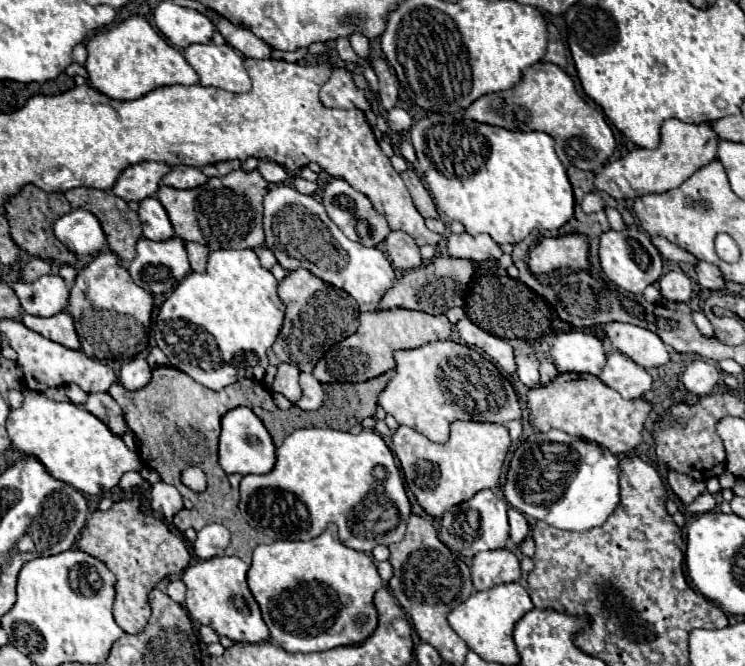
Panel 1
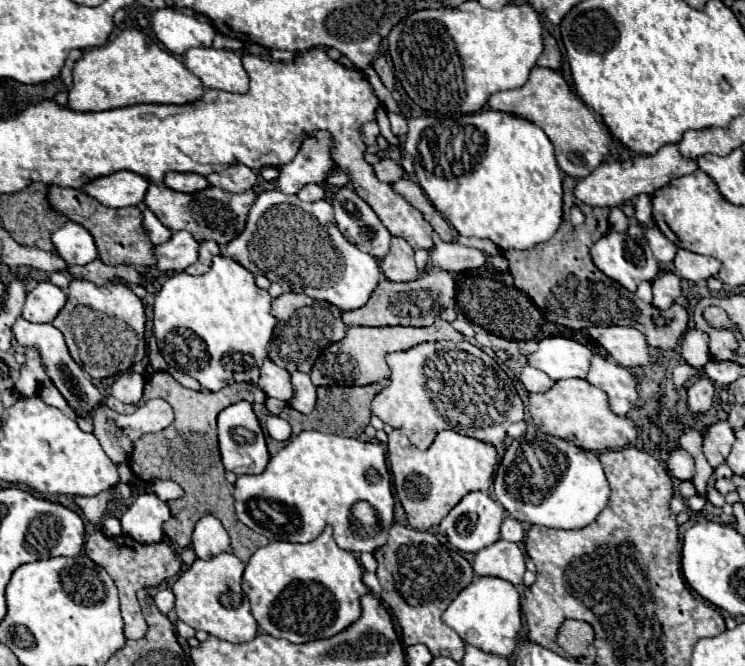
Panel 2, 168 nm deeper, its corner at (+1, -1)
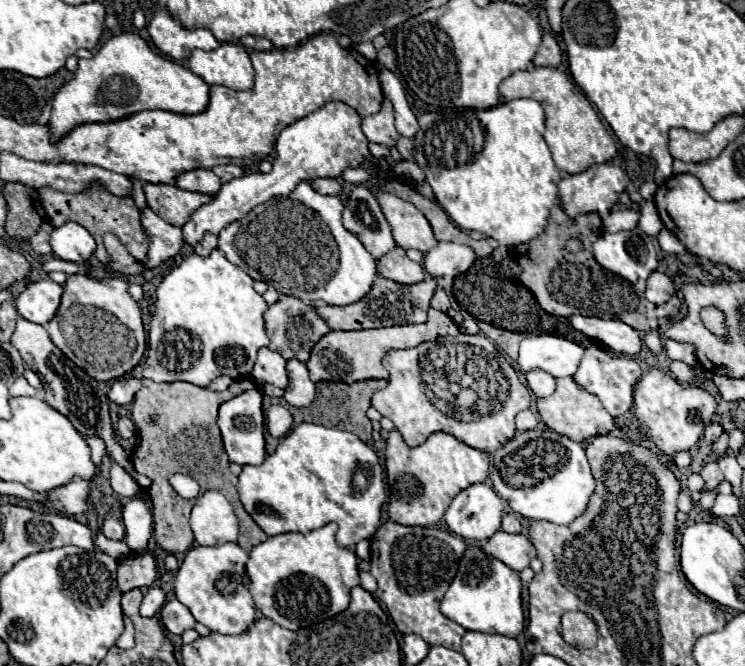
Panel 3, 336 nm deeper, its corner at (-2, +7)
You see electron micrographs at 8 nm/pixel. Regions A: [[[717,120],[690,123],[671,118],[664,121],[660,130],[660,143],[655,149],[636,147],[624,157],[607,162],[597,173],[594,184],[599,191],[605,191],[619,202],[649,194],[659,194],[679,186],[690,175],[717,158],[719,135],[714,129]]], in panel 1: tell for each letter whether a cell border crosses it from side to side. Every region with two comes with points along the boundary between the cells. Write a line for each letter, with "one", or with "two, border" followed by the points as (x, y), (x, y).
A: one

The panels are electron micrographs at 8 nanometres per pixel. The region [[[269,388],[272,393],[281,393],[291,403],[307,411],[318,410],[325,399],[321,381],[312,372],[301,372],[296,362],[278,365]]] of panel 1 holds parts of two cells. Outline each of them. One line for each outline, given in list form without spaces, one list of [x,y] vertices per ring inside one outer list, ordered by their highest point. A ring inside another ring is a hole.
[[[283,362],[278,365],[273,382],[269,388],[272,393],[281,393],[295,404],[303,395],[299,385],[300,369],[296,362]]]
[[[300,372],[299,385],[303,391],[303,395],[295,405],[307,411],[318,410],[325,399],[321,381],[318,381],[312,372]]]

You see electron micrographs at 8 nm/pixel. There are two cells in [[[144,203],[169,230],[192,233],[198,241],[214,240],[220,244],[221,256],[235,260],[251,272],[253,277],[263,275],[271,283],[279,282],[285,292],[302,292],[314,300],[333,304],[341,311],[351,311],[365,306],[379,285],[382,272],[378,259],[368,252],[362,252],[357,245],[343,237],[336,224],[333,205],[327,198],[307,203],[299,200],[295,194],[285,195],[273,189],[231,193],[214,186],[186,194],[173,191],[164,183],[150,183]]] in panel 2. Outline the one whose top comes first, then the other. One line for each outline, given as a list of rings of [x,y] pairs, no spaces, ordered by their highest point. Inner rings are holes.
[[[150,183],[144,196],[144,203],[169,230],[186,231],[192,233],[198,241],[214,240],[222,247],[243,231],[249,209],[253,206],[257,195],[258,192],[255,189],[231,193],[214,186],[208,186],[200,192],[186,194],[173,191],[164,183]]]
[[[264,190],[258,192],[255,202],[251,209],[249,209],[249,215],[247,215],[247,221],[245,223],[245,228],[238,234],[236,238],[233,238],[230,242],[227,242],[224,246],[220,247],[220,254],[224,258],[229,258],[230,260],[235,260],[241,264],[242,268],[253,274],[253,277],[257,275],[265,276],[266,280],[271,283],[280,283],[281,287],[284,288],[285,292],[302,292],[304,296],[309,296],[314,300],[319,300],[325,303],[333,304],[334,307],[339,308],[341,311],[351,311],[365,306],[371,297],[375,288],[379,285],[380,276],[382,274],[380,269],[380,263],[378,259],[371,256],[368,252],[362,252],[357,245],[352,244],[341,234],[340,228],[337,227],[336,220],[334,217],[333,205],[331,205],[330,200],[324,198],[318,202],[303,202],[299,200],[299,197],[295,194],[285,195],[283,192],[272,190]]]

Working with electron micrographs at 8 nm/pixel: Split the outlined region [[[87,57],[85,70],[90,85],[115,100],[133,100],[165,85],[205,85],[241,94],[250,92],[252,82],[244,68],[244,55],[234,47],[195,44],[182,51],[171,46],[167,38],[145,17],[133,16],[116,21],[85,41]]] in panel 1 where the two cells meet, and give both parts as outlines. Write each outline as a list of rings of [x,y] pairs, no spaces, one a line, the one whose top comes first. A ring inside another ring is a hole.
[[[133,16],[129,19],[116,21],[113,25],[104,28],[85,41],[87,57],[85,70],[90,85],[115,100],[133,100],[146,95],[158,87],[165,85],[197,85],[199,78],[186,61],[183,52],[177,47],[171,46],[167,38],[159,32],[145,17]]]
[[[212,42],[195,44],[182,52],[196,71],[199,85],[236,94],[247,93],[252,89],[251,79],[244,68],[244,55],[228,43],[220,46]]]

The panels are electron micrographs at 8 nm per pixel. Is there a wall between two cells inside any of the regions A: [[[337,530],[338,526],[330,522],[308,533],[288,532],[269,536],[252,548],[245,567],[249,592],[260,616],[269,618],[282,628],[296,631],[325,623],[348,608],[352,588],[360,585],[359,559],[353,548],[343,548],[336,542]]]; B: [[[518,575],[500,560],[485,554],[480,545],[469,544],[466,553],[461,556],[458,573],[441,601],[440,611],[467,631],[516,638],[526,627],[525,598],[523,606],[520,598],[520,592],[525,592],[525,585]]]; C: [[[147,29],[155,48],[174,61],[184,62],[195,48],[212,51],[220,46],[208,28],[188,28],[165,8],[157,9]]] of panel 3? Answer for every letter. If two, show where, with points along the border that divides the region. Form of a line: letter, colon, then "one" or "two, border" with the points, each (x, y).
A: one
B: one
C: one

